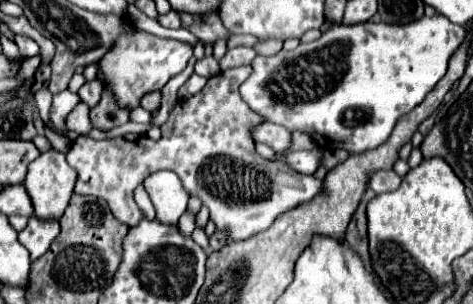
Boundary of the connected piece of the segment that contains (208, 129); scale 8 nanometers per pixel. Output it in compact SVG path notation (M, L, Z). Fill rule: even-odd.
M249 65L227 69L207 81L207 85L191 99L179 99L169 119L161 125L161 139L153 141L147 135L127 133L117 139L95 141L81 135L73 141L67 161L77 169L77 193L97 195L107 199L113 215L127 223L137 225L145 213L133 199L133 191L159 169L169 169L179 175L185 191L191 197L199 197L209 209L209 217L217 229L227 233L229 241L241 241L267 229L277 215L311 201L321 191L321 181L313 175L293 171L285 163L257 163L255 143L251 139L251 127L261 123L241 101L239 85L249 77ZM279 173L291 175L295 181L287 183Z

